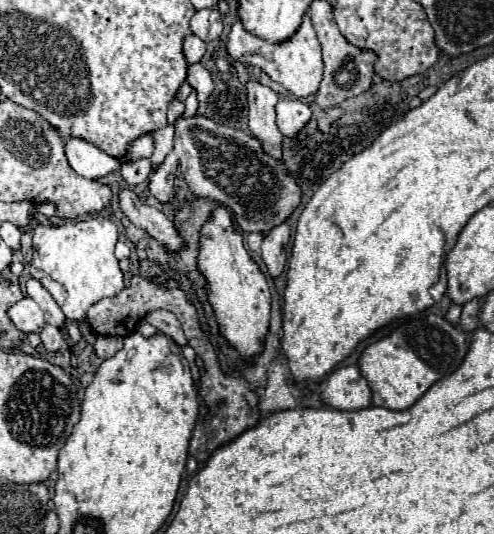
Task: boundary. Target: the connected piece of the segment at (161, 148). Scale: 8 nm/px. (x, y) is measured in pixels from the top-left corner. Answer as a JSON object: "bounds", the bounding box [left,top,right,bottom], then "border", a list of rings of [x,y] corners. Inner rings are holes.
{"bounds":[149,126,173,168],"border":[[[165,126],[165,128],[161,128],[161,130],[153,130],[149,136],[153,138],[153,144],[155,144],[151,162],[153,162],[153,166],[157,168],[157,166],[163,162],[163,158],[165,158],[165,156],[171,152],[171,148],[173,148],[173,126]]]}

